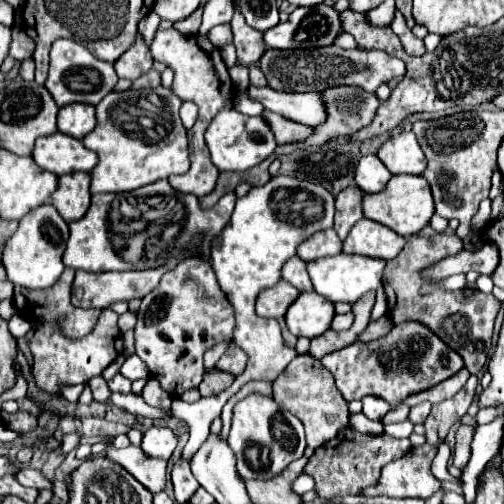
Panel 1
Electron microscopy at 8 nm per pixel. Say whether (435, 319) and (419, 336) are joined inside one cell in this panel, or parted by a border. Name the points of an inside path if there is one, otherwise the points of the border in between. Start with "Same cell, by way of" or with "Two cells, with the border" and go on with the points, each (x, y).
Two cells, with the border (393, 325), (411, 321), (423, 324), (441, 337), (444, 344), (450, 346), (452, 350), (455, 350), (462, 356), (465, 367)

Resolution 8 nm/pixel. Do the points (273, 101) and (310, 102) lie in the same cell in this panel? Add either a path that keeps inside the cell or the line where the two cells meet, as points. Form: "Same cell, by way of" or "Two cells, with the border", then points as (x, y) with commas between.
Same cell, by way of (292, 108)

